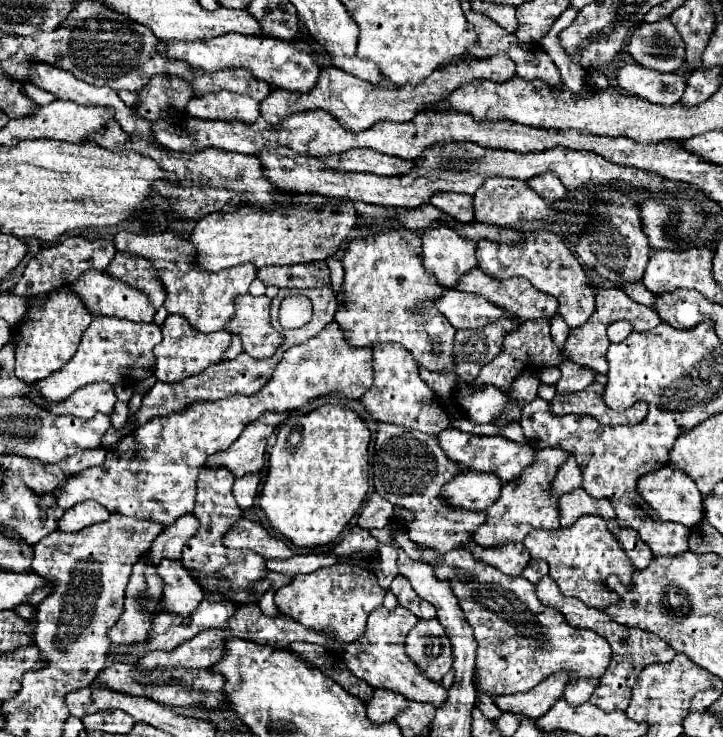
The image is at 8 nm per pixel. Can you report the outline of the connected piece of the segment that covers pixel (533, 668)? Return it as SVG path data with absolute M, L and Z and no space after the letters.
M407 532L399 534L395 538L395 542L399 544L399 548L403 548L407 552L409 558L417 558L417 560L423 558L425 562L435 566L435 574L439 578L445 578L451 582L451 588L453 588L455 596L459 598L459 606L465 614L465 620L475 630L475 640L479 646L477 648L477 664L475 664L475 686L477 686L479 694L497 698L497 696L527 692L533 686L537 686L541 680L545 680L549 674L555 674L555 672L567 672L569 682L579 680L579 678L585 678L585 680L599 678L605 672L605 668L609 666L611 648L609 648L607 640L601 638L593 630L573 628L573 626L565 624L565 616L561 616L561 612L541 604L541 600L537 598L535 584L531 584L527 578L505 576L503 572L497 572L497 568L493 568L489 564L477 564L477 560L473 560L473 556L469 556L469 552L449 552L449 556L445 556L445 562L437 560L437 556L433 556L433 552L425 552L425 548L415 546L409 540Z

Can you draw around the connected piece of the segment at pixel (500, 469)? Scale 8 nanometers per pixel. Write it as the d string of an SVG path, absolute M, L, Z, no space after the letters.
M447 428L445 432L439 434L441 448L451 460L457 460L465 472L493 472L497 474L503 482L515 482L523 474L525 468L533 464L535 450L529 444L517 444L509 438L503 436L475 436L467 432L459 432L457 428Z

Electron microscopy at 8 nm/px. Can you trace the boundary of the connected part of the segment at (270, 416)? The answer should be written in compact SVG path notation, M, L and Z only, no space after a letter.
M267 412L265 416L257 418L253 424L245 426L243 434L227 450L213 454L203 468L211 470L215 466L225 466L235 478L251 472L261 472L261 468L265 466L267 438L285 420L285 416L287 414Z

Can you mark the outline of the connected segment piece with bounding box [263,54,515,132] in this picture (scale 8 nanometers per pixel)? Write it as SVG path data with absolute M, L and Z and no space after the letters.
M505 54L491 56L489 60L473 60L473 62L459 62L459 64L449 64L445 68L439 68L433 72L427 80L421 84L405 84L403 88L393 88L393 86L373 86L353 74L347 74L339 68L323 68L319 74L319 80L311 92L285 92L285 90L273 90L269 98L263 100L263 118L271 124L277 126L285 118L289 118L295 112L307 112L307 110L325 110L337 122L349 130L349 132L361 132L371 128L377 122L407 122L411 120L419 110L425 110L433 106L435 102L443 100L449 92L455 88L469 84L475 78L485 78L493 82L505 82L511 76L515 76L513 60Z

